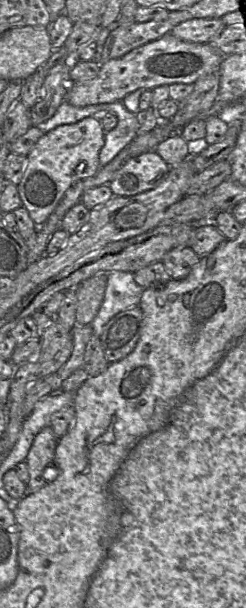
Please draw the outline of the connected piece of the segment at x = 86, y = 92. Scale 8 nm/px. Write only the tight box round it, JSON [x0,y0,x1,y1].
[65,33,224,107]

